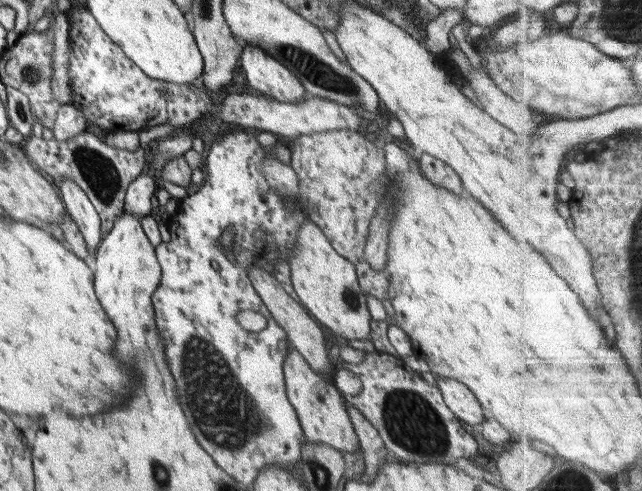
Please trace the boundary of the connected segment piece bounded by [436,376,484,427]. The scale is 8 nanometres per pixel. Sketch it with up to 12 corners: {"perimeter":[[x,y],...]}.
{"perimeter":[[437,376],[437,388],[459,420],[475,427],[484,414],[464,384]]}

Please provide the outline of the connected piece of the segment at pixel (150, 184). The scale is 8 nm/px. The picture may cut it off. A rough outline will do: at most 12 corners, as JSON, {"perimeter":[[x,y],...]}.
{"perimeter":[[150,176],[137,177],[126,189],[124,213],[150,216],[157,192]]}

